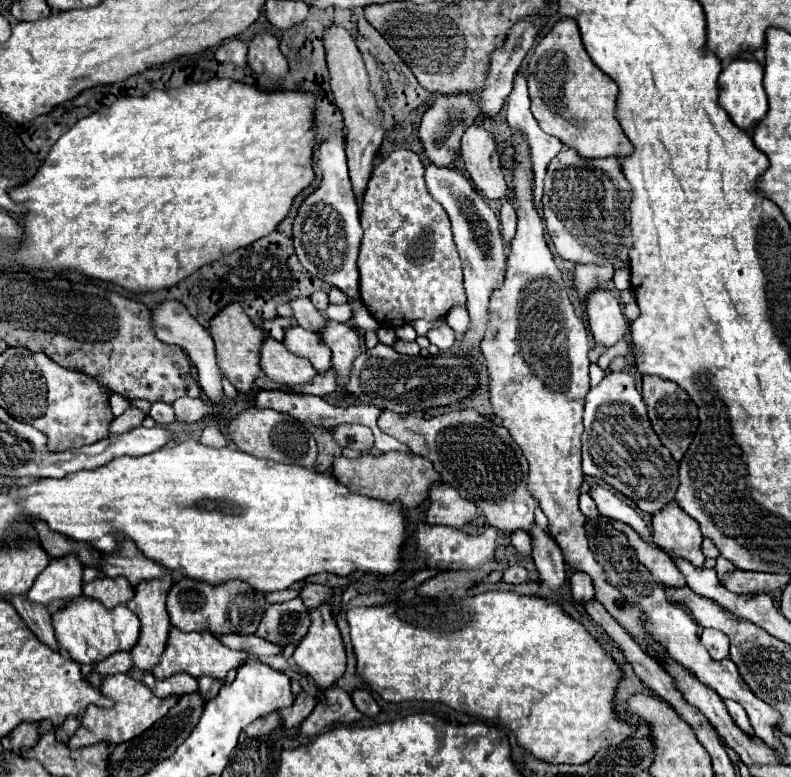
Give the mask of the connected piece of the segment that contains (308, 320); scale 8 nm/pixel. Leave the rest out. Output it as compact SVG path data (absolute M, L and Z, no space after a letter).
M298 298L298 300L292 300L290 302L292 310L294 310L294 318L298 318L298 324L304 328L304 330L310 330L310 332L320 332L324 330L324 326L328 324L328 318L324 314L320 314L310 298Z

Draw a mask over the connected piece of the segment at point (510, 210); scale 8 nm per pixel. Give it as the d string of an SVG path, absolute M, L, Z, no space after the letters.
M504 204L500 208L500 224L502 224L502 238L506 240L506 250L508 250L508 244L514 238L516 230L516 210L512 204Z

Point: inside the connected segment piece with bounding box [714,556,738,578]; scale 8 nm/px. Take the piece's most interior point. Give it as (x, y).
(723, 567)

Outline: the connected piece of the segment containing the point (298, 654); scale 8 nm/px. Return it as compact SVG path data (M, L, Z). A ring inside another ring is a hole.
M320 604L318 608L310 610L310 628L308 634L304 636L304 640L300 640L300 644L296 646L292 658L296 662L296 666L300 668L298 672L310 676L320 688L330 688L346 670L346 652L344 652L344 644L338 632L338 626L334 622L332 616L332 608L330 604ZM330 684L330 686L328 686Z

